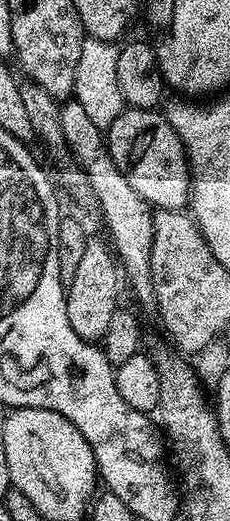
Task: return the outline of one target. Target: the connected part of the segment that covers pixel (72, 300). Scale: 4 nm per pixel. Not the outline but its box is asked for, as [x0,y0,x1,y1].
[65,236,121,343]

